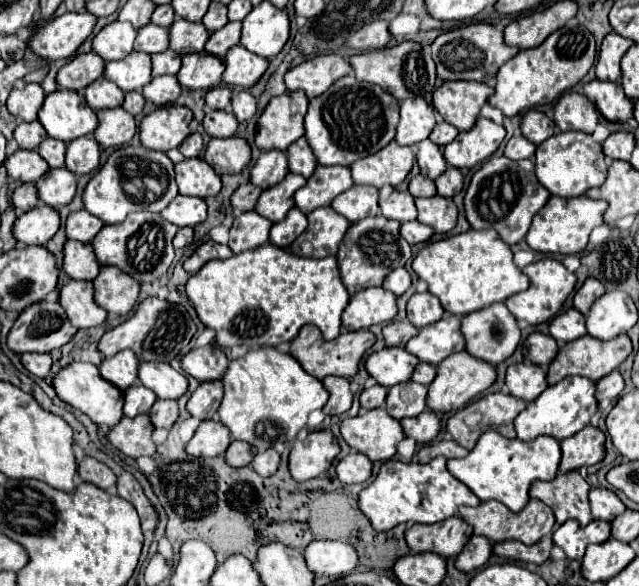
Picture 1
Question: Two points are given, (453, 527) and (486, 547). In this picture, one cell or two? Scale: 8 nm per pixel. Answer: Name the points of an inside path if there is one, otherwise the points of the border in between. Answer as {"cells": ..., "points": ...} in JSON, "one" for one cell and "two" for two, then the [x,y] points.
{"cells":"two","points":[[455,559],[473,535]]}

